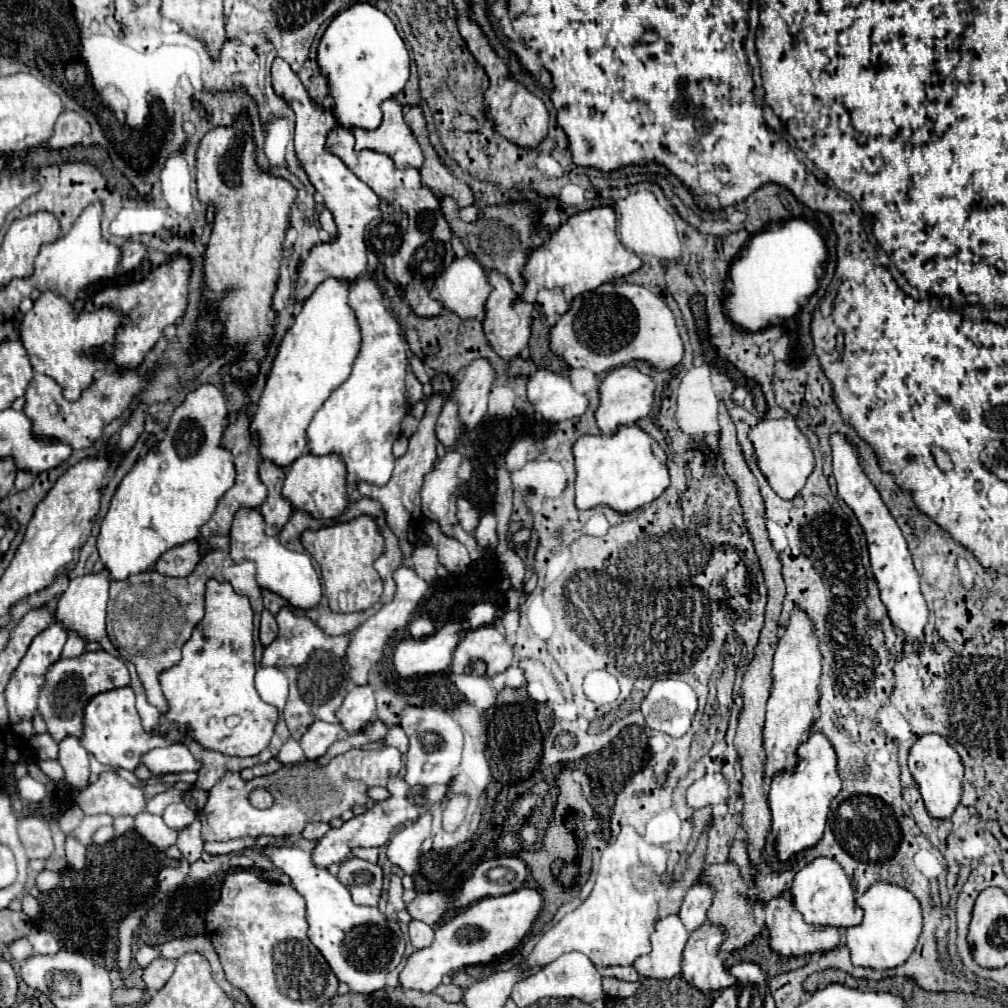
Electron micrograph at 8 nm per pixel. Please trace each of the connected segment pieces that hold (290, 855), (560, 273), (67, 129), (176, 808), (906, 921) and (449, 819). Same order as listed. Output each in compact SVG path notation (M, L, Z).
M262 846L258 848L260 854L264 854L276 868L280 868L284 874L290 876L296 892L306 900L306 920L308 920L308 938L310 942L322 952L326 962L330 964L332 972L340 982L346 982L352 992L374 992L386 986L386 974L394 970L404 956L404 934L398 926L398 922L388 920L378 906L356 906L350 898L348 888L326 868L314 866L310 852L304 852L296 846Z
M598 206L570 216L536 252L530 254L524 268L528 284L522 292L526 302L536 304L536 292L540 288L562 286L566 300L574 300L586 290L594 290L616 278L628 276L642 266L642 260L626 250L616 236L616 216L612 206Z
M66 110L56 120L56 130L54 130L54 136L48 140L48 146L50 148L68 148L68 146L82 144L82 140L88 136L90 136L88 120L74 110Z
M184 802L168 804L164 810L164 822L170 828L186 828L192 824L194 818L196 818L196 812L192 812Z
M876 882L856 902L864 910L864 920L862 924L848 928L844 938L852 954L852 964L874 970L886 970L904 964L918 946L918 938L922 934L924 914L920 900L898 884Z
M456 796L448 800L448 808L444 812L444 830L452 832L458 828L458 824L464 820L466 816L466 798L464 796Z

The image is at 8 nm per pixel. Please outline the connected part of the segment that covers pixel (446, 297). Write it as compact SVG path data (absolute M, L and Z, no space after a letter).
M472 256L456 258L434 282L432 298L444 302L444 306L456 312L460 318L476 318L484 312L486 298L492 286L484 266Z

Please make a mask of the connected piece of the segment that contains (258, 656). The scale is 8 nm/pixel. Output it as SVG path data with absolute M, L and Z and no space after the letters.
M208 552L196 570L186 578L170 578L158 574L156 570L130 574L126 580L114 580L110 584L110 602L108 602L108 636L112 644L118 648L122 658L130 660L136 670L138 678L146 690L148 702L154 704L160 712L166 712L166 698L160 690L158 674L174 664L180 662L180 648L190 638L194 626L204 616L204 590L206 580L216 578L220 582L230 582L238 594L250 598L254 611L254 656L256 668L260 667L264 647L259 641L260 616L264 609L260 586L256 582L256 570L252 560L234 562L228 552Z

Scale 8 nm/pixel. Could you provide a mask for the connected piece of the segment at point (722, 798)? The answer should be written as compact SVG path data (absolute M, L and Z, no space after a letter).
M720 772L706 774L704 778L696 780L688 788L686 800L692 808L702 808L702 806L714 806L714 804L720 804L720 802L728 802L730 800L728 778Z

